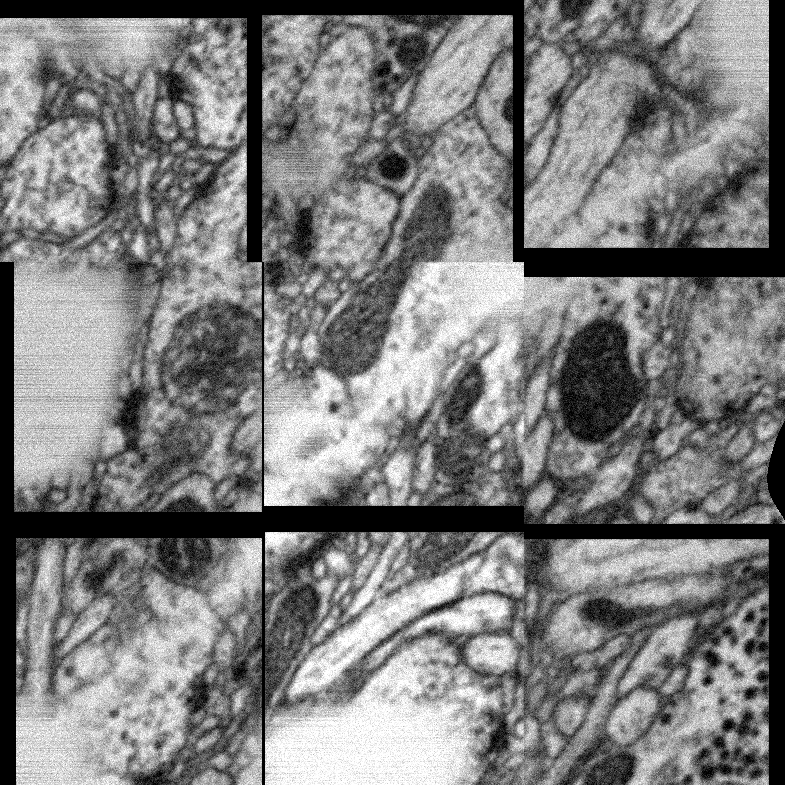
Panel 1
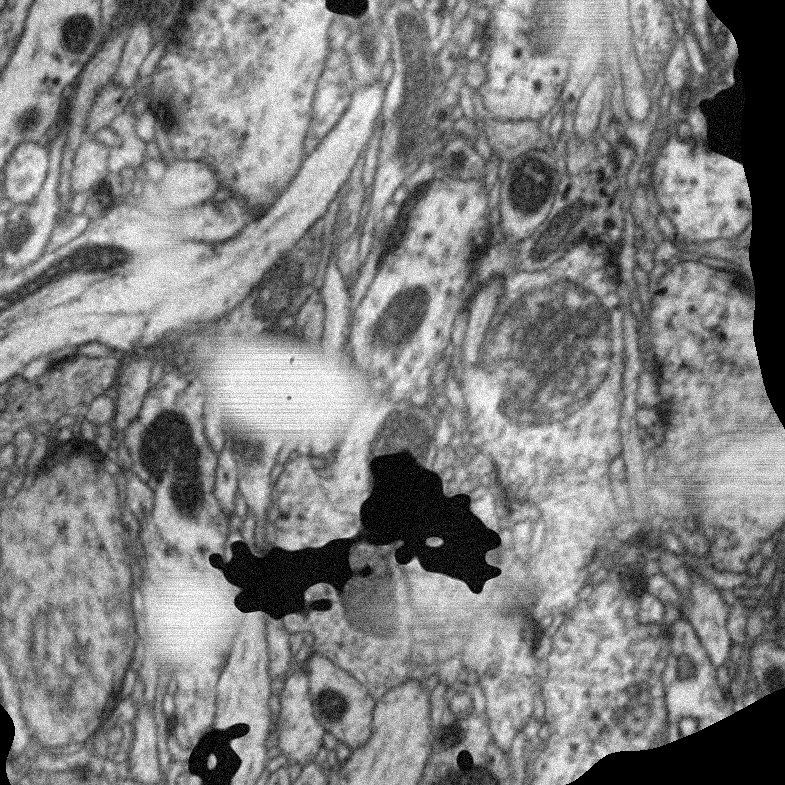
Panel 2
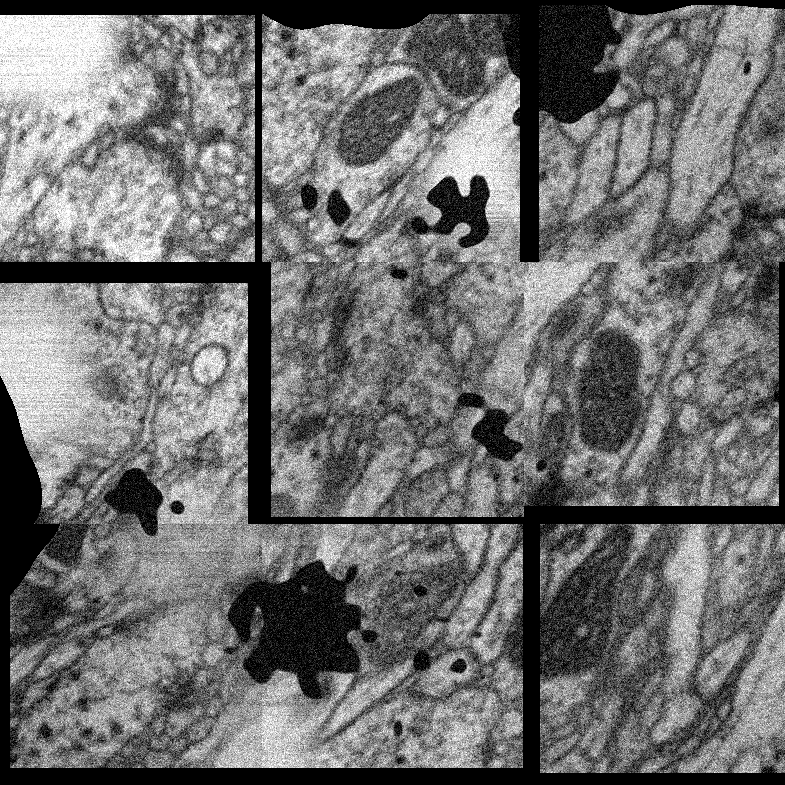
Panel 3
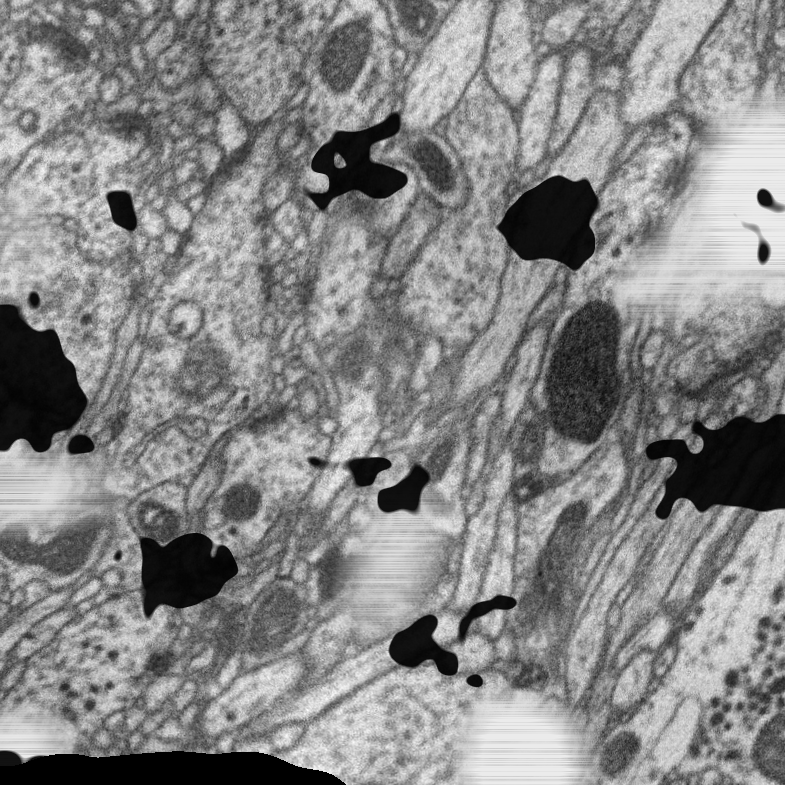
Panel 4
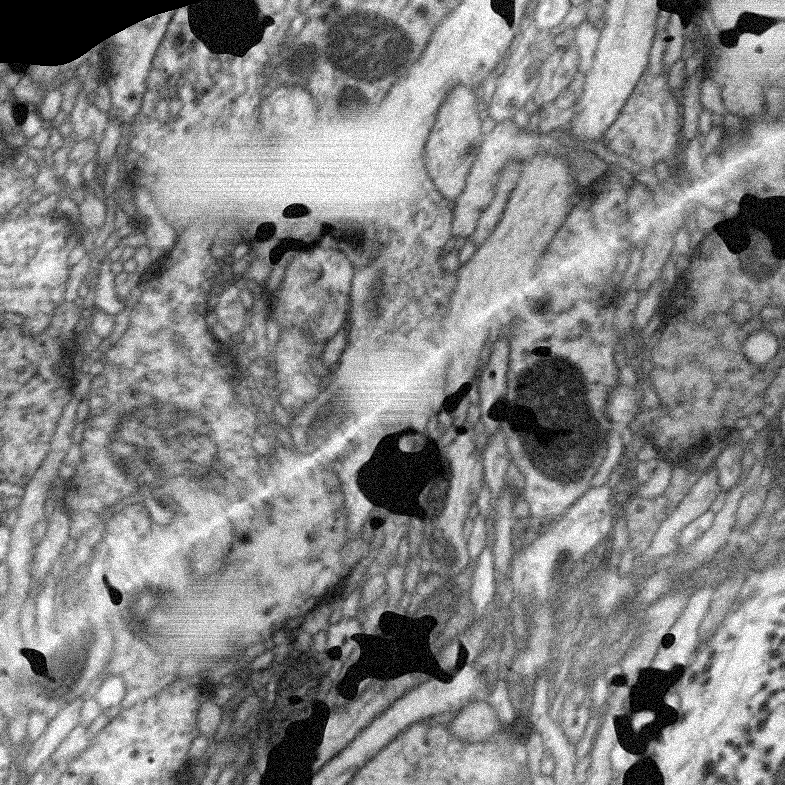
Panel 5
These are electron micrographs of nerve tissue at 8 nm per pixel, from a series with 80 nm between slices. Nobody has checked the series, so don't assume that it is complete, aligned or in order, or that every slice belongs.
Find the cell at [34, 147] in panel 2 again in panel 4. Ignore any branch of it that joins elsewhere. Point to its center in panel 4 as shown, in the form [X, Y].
[631, 688]

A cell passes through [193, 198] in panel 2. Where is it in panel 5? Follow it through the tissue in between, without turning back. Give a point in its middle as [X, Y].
[479, 722]

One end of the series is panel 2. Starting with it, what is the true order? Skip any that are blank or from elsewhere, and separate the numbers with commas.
2, 1, 5, 4, 3

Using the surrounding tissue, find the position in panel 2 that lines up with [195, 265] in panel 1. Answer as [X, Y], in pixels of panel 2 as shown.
[598, 437]

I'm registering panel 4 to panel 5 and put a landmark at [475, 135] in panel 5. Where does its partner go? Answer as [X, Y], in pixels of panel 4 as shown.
[529, 55]

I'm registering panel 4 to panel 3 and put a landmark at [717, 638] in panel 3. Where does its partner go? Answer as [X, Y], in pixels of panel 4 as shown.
[668, 593]

